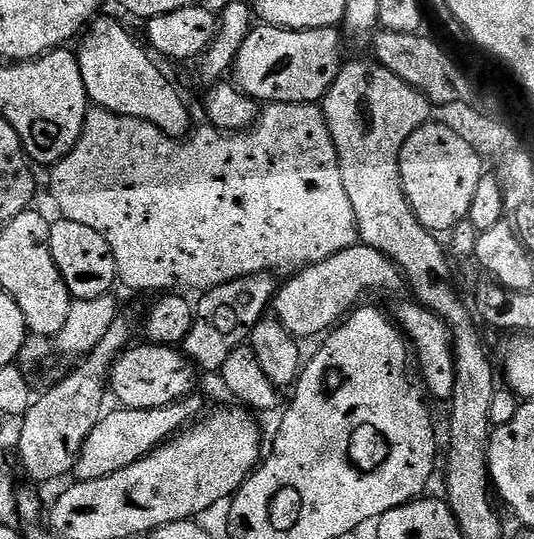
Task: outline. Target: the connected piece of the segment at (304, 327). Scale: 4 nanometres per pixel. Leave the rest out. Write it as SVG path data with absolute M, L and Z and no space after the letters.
M365 243L353 245L315 265L307 265L287 281L290 282L283 289L281 286L277 290L272 313L295 339L333 330L347 314L363 304L362 297L369 293L398 293L404 289L398 266Z

